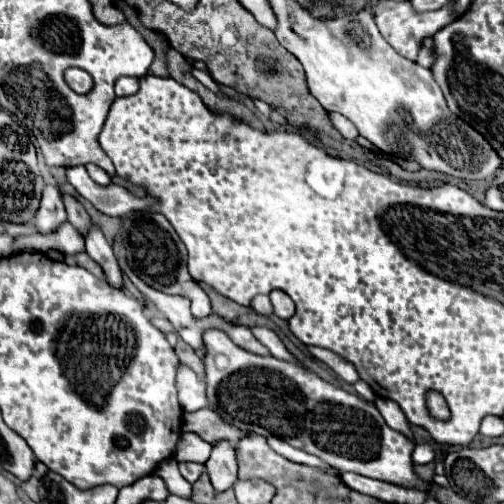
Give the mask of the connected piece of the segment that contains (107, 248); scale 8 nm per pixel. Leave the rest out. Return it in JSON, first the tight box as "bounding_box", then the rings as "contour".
{"bounding_box":[86,222,122,288],"contour":[[[90,222],[90,228],[86,232],[86,252],[90,254],[92,260],[96,260],[102,266],[102,270],[106,272],[106,282],[122,288],[122,272],[112,252],[112,246],[108,244],[102,230],[94,222]]]}

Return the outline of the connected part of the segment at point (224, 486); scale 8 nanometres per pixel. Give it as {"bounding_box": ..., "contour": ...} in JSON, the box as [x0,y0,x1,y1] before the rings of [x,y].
{"bounding_box":[206,440,238,492],"contour":[[[218,440],[212,446],[212,454],[210,454],[208,462],[206,462],[206,470],[208,470],[212,486],[218,492],[228,490],[238,480],[236,478],[236,472],[238,472],[236,452],[234,452],[234,448],[232,448],[232,444],[228,440]]]}

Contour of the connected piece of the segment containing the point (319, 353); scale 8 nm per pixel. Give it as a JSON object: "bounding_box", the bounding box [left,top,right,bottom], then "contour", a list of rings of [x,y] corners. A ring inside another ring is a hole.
{"bounding_box":[310,348,360,384],"contour":[[[310,348],[310,354],[312,356],[316,356],[318,360],[322,360],[324,364],[328,364],[342,380],[346,380],[348,384],[356,384],[358,380],[360,380],[360,376],[358,376],[358,370],[354,368],[354,364],[352,362],[348,362],[348,360],[344,360],[342,356],[338,356],[338,354],[332,354],[332,352],[326,352],[324,348]]]}

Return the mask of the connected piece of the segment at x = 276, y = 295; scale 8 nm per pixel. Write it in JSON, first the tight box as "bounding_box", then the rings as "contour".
{"bounding_box":[270,290,294,320],"contour":[[[272,290],[270,294],[272,306],[274,306],[274,314],[282,320],[288,320],[294,314],[294,302],[290,300],[290,296],[286,296],[282,290]]]}

